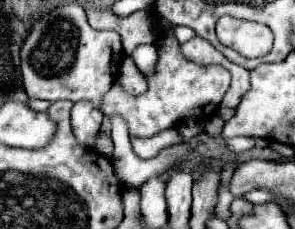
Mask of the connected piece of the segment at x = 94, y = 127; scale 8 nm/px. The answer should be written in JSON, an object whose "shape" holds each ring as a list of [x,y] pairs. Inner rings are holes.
{"shape":[[[80,100],[72,108],[72,126],[74,126],[74,136],[78,142],[82,142],[86,148],[92,146],[94,134],[100,130],[104,114],[94,108],[88,100]]]}

